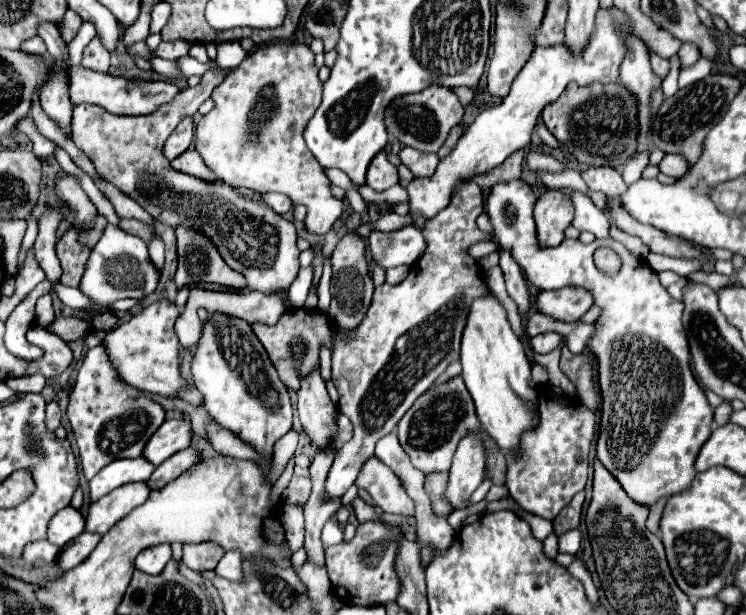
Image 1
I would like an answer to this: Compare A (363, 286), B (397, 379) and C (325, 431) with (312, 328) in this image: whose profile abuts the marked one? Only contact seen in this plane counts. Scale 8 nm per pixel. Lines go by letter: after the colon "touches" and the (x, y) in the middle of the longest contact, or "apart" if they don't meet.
A: touches (332, 321)
B: touches (331, 339)
C: touches (303, 376)

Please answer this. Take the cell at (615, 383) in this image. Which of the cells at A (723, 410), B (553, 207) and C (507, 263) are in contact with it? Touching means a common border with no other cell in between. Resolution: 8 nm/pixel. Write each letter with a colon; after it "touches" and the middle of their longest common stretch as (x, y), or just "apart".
A: touches (713, 417)
B: touches (536, 229)
C: touches (515, 261)

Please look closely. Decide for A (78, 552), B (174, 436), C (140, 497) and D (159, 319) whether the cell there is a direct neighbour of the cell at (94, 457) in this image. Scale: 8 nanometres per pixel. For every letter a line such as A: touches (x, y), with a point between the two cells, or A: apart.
A: apart
B: touches (153, 434)
C: apart
D: touches (116, 371)

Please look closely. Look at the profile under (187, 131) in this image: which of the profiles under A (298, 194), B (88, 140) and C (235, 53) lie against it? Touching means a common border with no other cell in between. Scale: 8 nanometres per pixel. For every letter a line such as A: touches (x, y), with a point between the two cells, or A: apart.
A: touches (194, 134)
B: touches (170, 135)
C: apart

